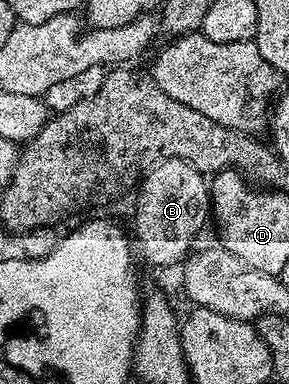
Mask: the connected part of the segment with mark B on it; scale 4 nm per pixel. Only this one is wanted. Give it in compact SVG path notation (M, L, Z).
M162 159L155 164L138 184L139 200L135 203L135 235L139 238L137 251L143 254L147 263L155 267L171 267L175 263L180 264L190 252L190 245L195 235L202 229L206 219L208 222L210 214L210 188L208 187L204 174L191 163L183 159Z

